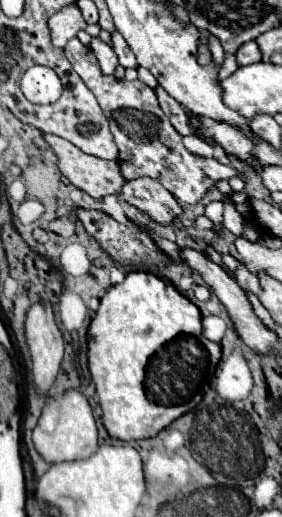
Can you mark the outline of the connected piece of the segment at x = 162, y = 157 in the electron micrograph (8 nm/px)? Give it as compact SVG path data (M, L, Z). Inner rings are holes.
M70 39L64 51L74 71L80 75L86 87L96 95L104 115L110 121L110 131L120 149L120 159L118 159L120 169L126 179L150 177L160 185L164 185L180 203L188 203L188 205L200 203L206 191L212 189L218 181L230 181L232 177L244 181L242 171L234 167L226 167L216 159L206 159L190 153L182 143L182 135L172 127L168 117L162 113L156 93L146 83L142 83L140 79L126 81L122 67L118 67L116 73L110 77L102 75L94 53L90 51L90 47L82 45L80 39Z

